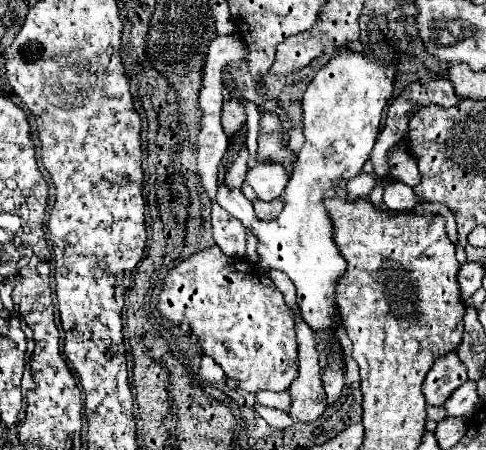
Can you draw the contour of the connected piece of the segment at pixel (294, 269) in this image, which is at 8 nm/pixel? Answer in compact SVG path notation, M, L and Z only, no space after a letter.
M376 33L370 35L368 45L372 55L342 53L328 61L308 85L302 99L306 143L298 153L292 177L282 195L284 209L274 221L256 221L252 203L240 189L230 191L220 185L216 195L216 201L222 209L256 233L262 265L268 269L280 269L292 279L302 319L314 331L332 329L332 313L336 313L334 285L346 271L346 261L334 245L332 221L322 199L326 191L338 181L350 181L362 171L378 137L382 109L392 97L392 83L396 75L392 51L388 49L388 43Z

